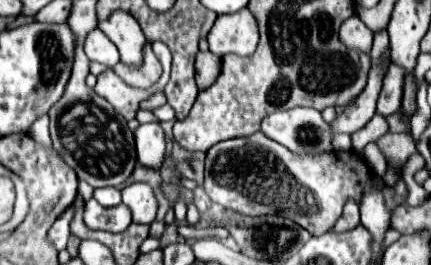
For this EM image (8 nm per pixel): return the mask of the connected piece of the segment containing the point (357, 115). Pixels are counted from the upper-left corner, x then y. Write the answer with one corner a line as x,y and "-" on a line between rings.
390,49
380,57
380,65
372,65
366,87
360,93
360,97
356,97
356,101
352,105
348,105
346,111
334,119
334,123
332,123
334,133
352,135
354,131
362,129
374,117
376,99
378,99
380,89
382,89
382,79
384,79
384,75
388,71
386,63
390,63

